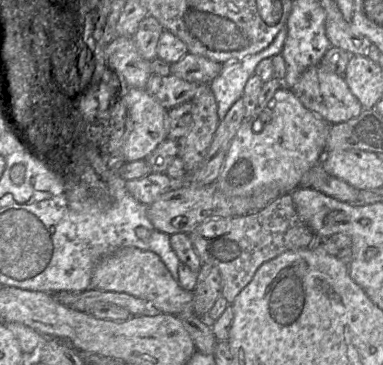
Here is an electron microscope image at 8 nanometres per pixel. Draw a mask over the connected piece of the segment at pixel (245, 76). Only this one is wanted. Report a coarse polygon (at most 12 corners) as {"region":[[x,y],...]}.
{"region":[[287,28],[261,52],[222,64],[209,84],[220,121],[264,59],[282,53]]}

